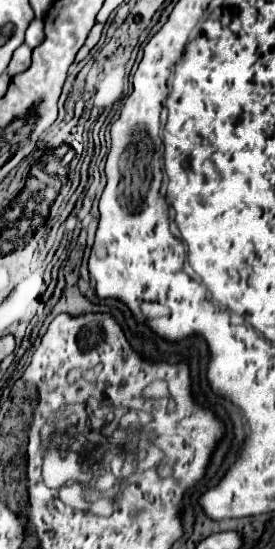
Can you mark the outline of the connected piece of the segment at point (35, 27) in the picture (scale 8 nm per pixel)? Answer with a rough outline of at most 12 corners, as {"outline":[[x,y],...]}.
{"outline":[[32,20],[26,44],[36,48],[44,42],[44,22]]}

